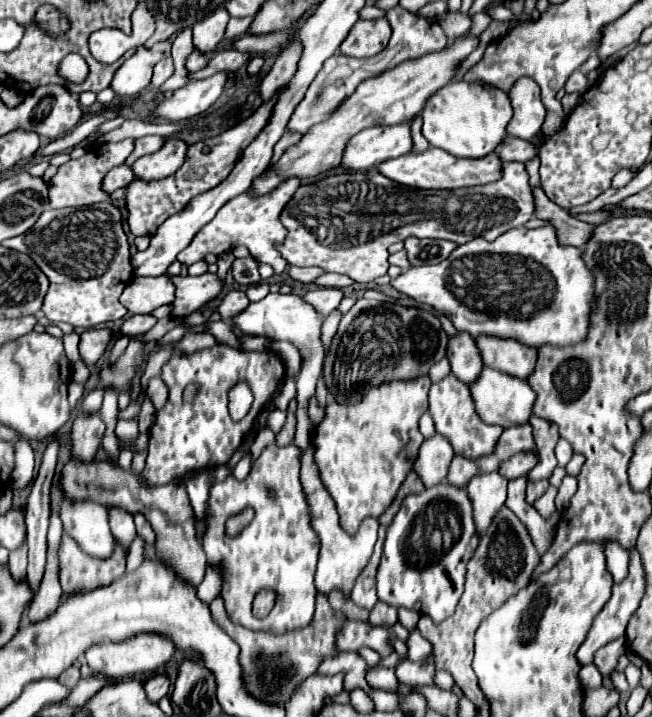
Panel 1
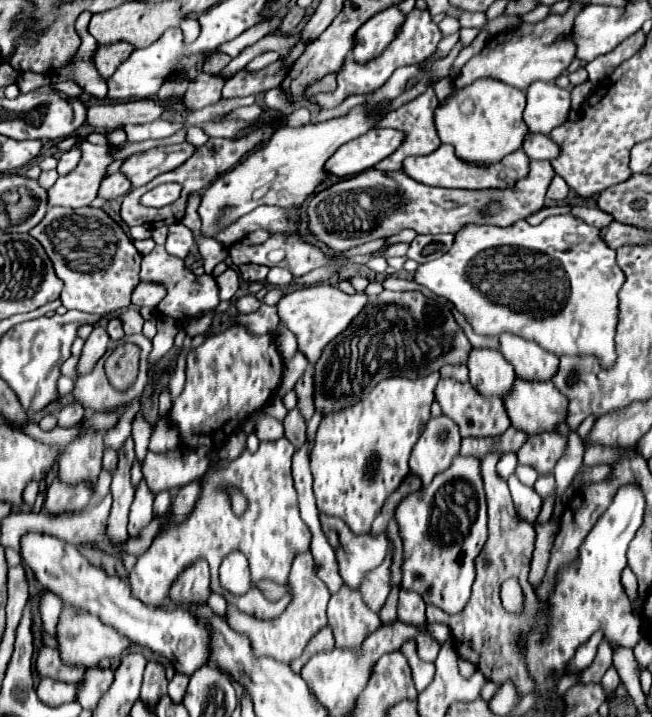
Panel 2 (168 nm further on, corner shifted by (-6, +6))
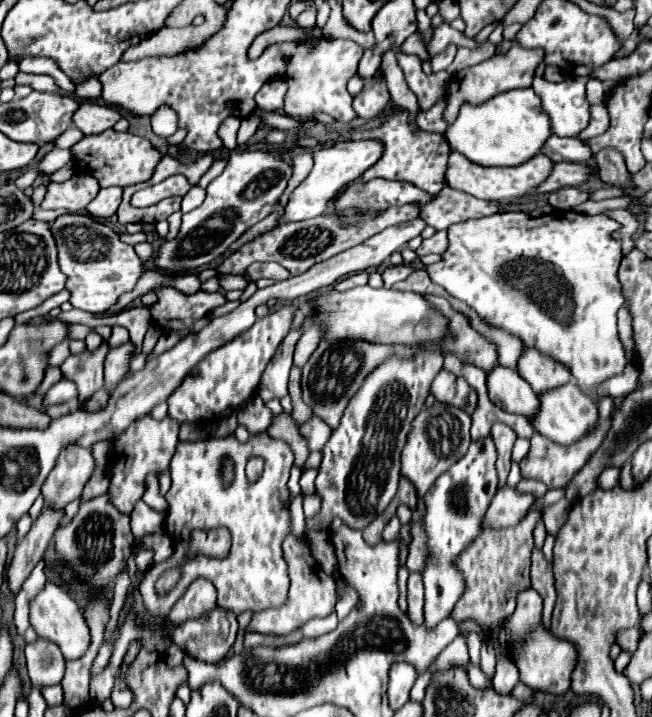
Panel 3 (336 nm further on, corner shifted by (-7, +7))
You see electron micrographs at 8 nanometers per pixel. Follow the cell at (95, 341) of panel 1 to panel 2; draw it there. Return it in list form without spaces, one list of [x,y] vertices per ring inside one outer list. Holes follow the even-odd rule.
[[[96,325],[94,331],[90,333],[90,337],[86,339],[82,355],[78,359],[78,365],[76,365],[76,375],[78,377],[88,375],[94,369],[98,359],[106,353],[106,345],[108,345],[108,333],[106,333],[104,327]]]

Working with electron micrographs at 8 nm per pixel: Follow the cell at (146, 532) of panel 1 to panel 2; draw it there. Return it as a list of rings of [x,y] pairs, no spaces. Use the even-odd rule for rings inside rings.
[[[162,491],[156,495],[154,500],[154,509],[158,515],[162,515],[164,511],[167,511],[171,503],[171,494],[168,491]]]

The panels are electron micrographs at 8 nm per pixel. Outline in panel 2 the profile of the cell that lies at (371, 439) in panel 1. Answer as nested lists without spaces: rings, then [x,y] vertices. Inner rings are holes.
[[[440,373],[420,379],[388,377],[368,397],[322,421],[310,457],[314,495],[324,515],[340,517],[356,535],[368,533],[386,497],[398,489],[410,473],[408,457],[430,417],[434,387]]]

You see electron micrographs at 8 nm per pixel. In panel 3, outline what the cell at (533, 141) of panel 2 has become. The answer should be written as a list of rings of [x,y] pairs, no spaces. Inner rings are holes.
[[[549,136],[549,140],[545,140],[545,148],[541,152],[545,156],[549,156],[553,162],[583,164],[583,162],[587,162],[591,158],[591,150],[577,138]]]

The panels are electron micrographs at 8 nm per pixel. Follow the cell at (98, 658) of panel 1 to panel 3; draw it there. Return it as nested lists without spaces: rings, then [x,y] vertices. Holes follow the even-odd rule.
[[[47,582],[43,592],[31,602],[29,620],[31,620],[31,626],[37,630],[39,638],[51,640],[61,648],[65,660],[81,658],[91,644],[91,632],[89,632],[89,624],[83,616],[83,608],[67,592],[63,592],[59,586],[55,586],[51,582]]]

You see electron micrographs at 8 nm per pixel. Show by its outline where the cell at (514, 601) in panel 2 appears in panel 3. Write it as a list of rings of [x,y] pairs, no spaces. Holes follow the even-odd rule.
[[[533,588],[519,592],[515,612],[505,624],[503,634],[507,636],[507,646],[513,650],[513,662],[517,664],[519,680],[525,686],[545,694],[565,694],[571,688],[571,674],[577,666],[577,648],[573,648],[573,644],[569,644],[567,640],[557,640],[557,636],[553,636],[551,630],[543,626],[541,610],[543,600]],[[519,640],[523,642],[523,646],[519,646]]]

